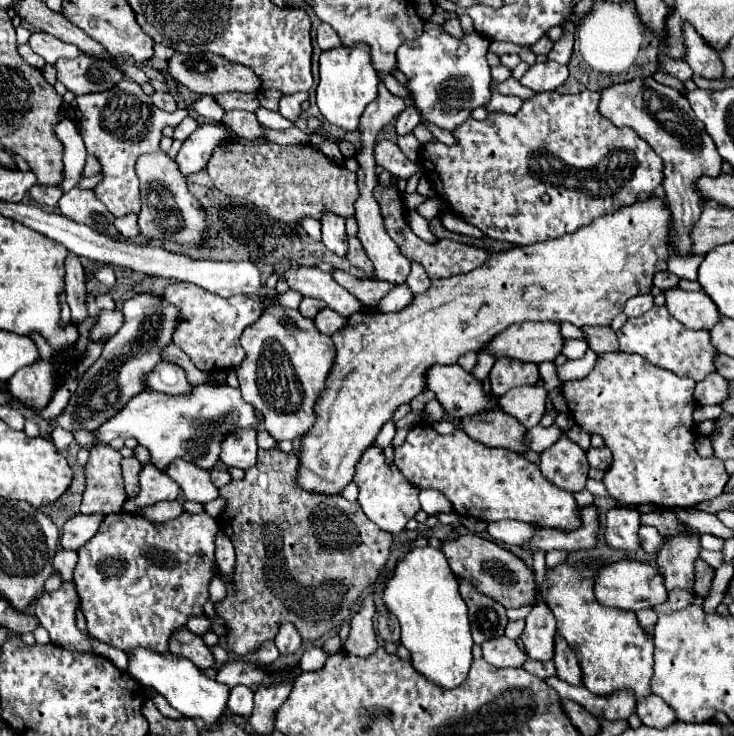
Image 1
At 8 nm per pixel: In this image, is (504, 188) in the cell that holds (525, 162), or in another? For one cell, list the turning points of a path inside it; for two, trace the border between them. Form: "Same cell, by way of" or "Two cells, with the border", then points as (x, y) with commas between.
Same cell, by way of (506, 188)

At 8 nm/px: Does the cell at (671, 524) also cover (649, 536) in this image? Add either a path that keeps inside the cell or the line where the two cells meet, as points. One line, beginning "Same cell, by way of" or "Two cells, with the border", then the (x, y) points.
Two cells, with the border (640, 525), (656, 527), (661, 532), (661, 535), (664, 535), (665, 537)

